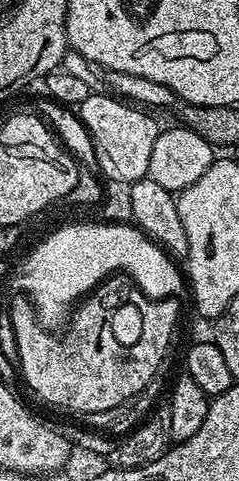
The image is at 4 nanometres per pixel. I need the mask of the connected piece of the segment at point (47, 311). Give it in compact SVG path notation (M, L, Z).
M103 224L103 225L104 226L64 226L61 228L61 230L56 230L53 232L53 234L46 235L45 238L42 239L41 242L38 243L37 246L33 248L32 255L30 255L29 258L25 260L24 267L22 267L20 270L20 286L25 291L24 290L21 291L23 291L23 293L26 295L28 301L31 302L33 306L36 307L36 313L39 317L40 322L43 324L43 326L47 327L48 330L53 332L59 331L58 329L59 326L62 325L61 327L63 327L65 323L69 321L70 311L73 309L74 303L77 300L83 299L85 295L87 295L89 292L95 291L97 287L99 287L101 283L103 283L105 279L107 279L109 276L115 275L112 274L115 272L115 270L125 270L125 272L129 274L125 275L127 275L127 277L131 279L131 281L134 283L135 289L142 291L142 293L146 298L151 298L153 300L159 300L161 298L176 298L177 296L180 296L180 293L182 293L183 290L185 293L186 290L185 275L182 273L181 267L179 270L179 268L175 266L175 264L177 265L177 263L173 261L168 251L165 250L163 246L153 242L152 239L149 238L148 235L145 234L143 230L137 228L135 225L132 224Z

